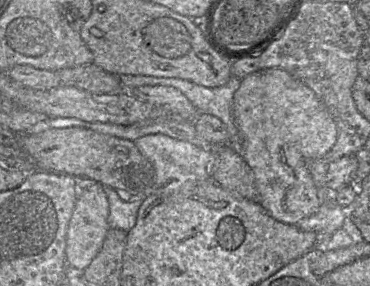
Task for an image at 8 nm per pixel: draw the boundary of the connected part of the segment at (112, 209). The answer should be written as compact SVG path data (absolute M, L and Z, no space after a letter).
M105 188L105 193L109 203L108 224L110 228L129 232L136 224L144 195L138 200L124 201L120 194L112 188Z

